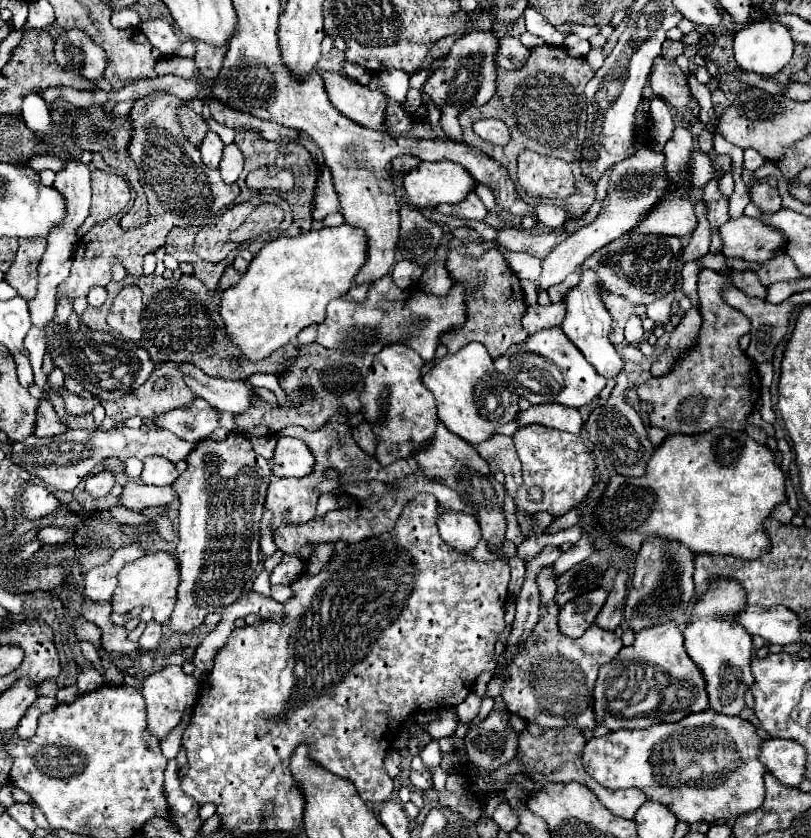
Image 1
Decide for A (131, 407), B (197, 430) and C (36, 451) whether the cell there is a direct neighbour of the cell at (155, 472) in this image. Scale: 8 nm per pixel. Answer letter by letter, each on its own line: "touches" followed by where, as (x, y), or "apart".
A: apart
B: apart
C: touches (161, 456)

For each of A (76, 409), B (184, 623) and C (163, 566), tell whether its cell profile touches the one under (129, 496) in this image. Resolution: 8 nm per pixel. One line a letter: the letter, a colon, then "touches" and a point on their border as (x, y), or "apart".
A: apart
B: touches (175, 492)
C: apart

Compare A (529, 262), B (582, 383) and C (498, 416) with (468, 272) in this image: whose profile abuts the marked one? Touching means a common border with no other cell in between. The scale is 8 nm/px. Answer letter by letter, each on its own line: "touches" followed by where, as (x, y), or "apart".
A: touches (510, 266)
B: touches (509, 347)
C: touches (477, 342)

